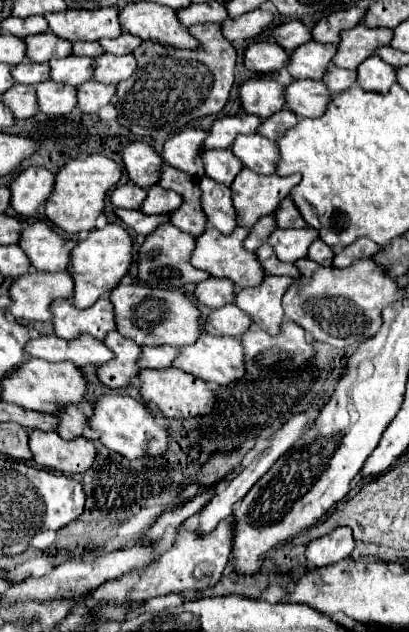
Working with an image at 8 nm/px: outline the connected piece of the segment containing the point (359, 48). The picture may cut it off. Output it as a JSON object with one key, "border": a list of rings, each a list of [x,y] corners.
{"border":[[[356,25],[342,33],[338,51],[334,55],[334,65],[344,69],[358,69],[358,65],[372,55],[378,47],[390,45],[392,29],[370,29],[366,25]]]}

